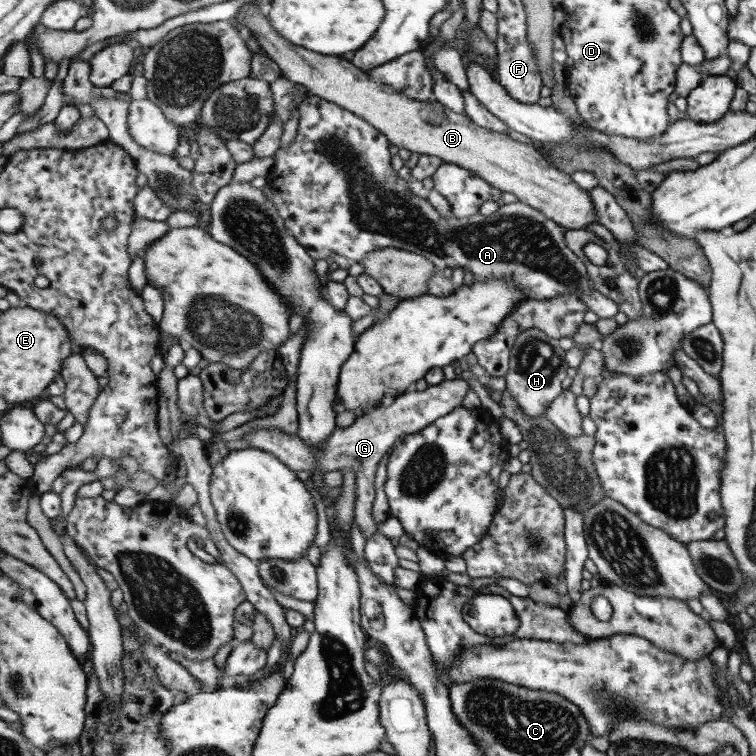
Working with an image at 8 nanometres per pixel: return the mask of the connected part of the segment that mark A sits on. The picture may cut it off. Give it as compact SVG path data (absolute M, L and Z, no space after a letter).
M313 94L303 98L297 112L298 126L293 143L279 149L273 156L276 163L270 174L270 198L278 206L279 215L285 219L287 229L310 250L315 260L340 254L350 262L361 263L367 254L391 246L430 258L441 270L461 268L471 272L481 282L489 282L491 278L507 278L509 282L513 280L515 286L519 286L519 290L523 290L531 300L551 300L563 294L575 294L599 319L608 319L617 314L617 305L611 299L591 289L593 282L589 263L567 244L564 226L547 218L543 211L518 200L500 205L497 211L487 217L480 213L463 218L453 214L443 217L429 200L413 195L409 180L403 180L391 164L389 146L392 142L365 118Z

